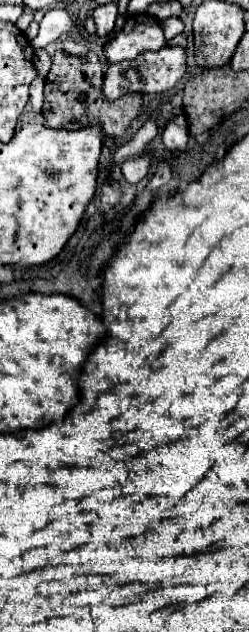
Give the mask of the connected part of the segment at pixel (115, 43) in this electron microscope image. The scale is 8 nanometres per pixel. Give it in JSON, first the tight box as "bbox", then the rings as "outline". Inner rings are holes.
{"bbox":[103,16,167,64],"outline":[[[129,16],[121,34],[109,40],[103,46],[103,52],[111,64],[117,64],[123,60],[133,60],[145,50],[159,50],[163,46],[167,46],[167,40],[161,26],[153,18],[145,20]]]}

